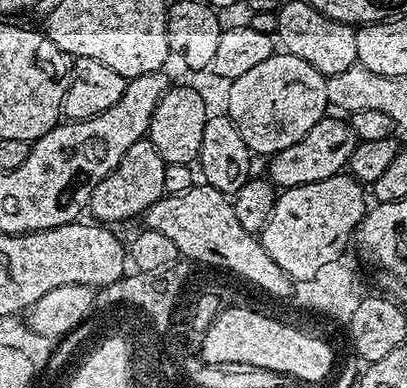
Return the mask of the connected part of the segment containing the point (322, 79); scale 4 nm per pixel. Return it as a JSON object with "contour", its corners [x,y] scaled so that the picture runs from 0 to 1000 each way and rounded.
{"contour":[[[693,129],[671,144],[661,144],[639,170],[609,180],[609,191],[590,191],[590,201],[563,209],[550,237],[553,296],[590,335],[590,356],[612,376],[627,405],[661,407],[688,387],[708,387],[725,366],[737,366],[776,314],[786,314],[806,289],[806,232],[801,229],[801,198],[786,191],[786,180],[767,180],[747,149],[727,149],[715,134]]]}

